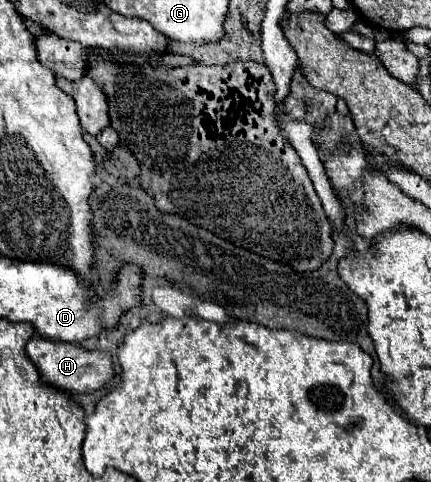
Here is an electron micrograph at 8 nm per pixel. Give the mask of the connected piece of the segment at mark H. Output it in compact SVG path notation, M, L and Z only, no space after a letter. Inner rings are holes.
M36 335L28 341L26 353L36 363L38 371L40 371L42 379L46 379L46 383L50 383L62 391L70 391L70 393L90 393L90 391L104 389L104 385L110 383L116 375L110 353L88 351L80 345L66 343L66 341L52 341L52 339L42 339L40 335Z

